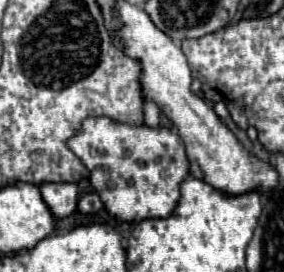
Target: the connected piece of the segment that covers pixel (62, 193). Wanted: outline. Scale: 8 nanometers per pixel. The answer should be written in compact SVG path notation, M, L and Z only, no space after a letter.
M43 182L39 186L45 204L49 206L51 214L61 220L75 212L79 188L75 184L57 184L57 182Z

